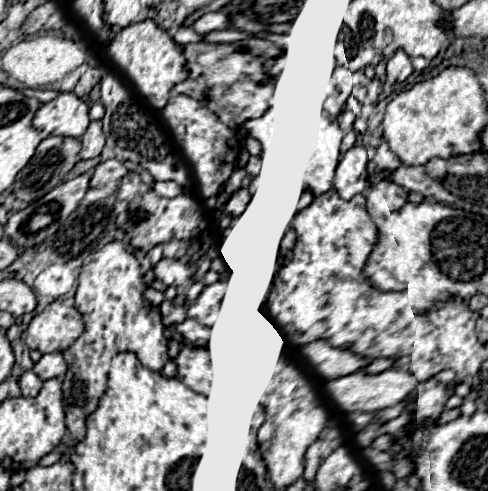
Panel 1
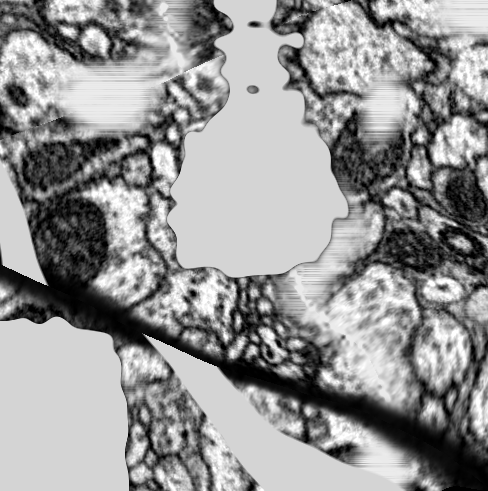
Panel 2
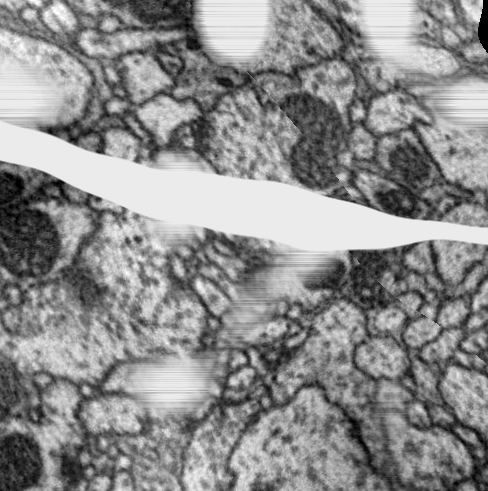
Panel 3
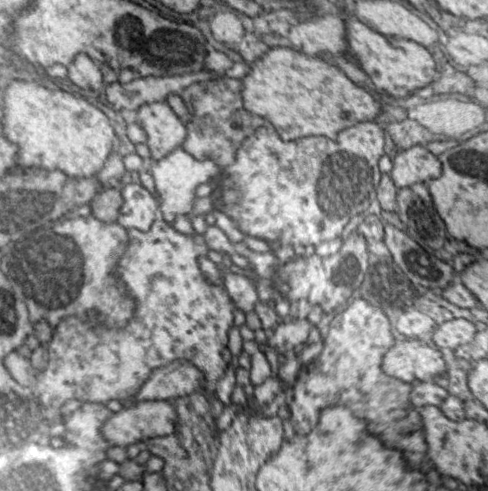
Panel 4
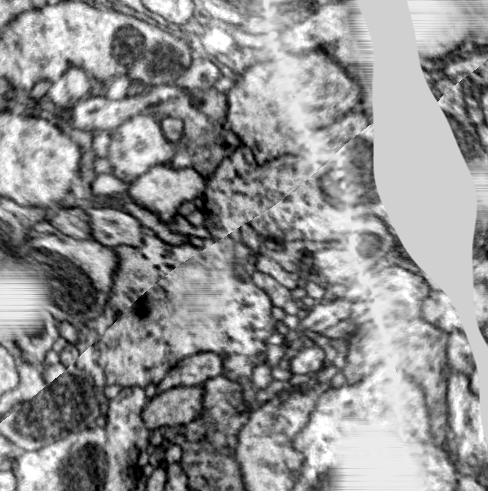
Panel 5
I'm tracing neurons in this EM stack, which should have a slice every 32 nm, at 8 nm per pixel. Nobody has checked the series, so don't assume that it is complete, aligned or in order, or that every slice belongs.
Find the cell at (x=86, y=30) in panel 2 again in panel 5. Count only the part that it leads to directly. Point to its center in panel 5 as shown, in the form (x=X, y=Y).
(x=70, y=88)

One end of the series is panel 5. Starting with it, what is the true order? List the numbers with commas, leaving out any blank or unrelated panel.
5, 3, 4, 1, 2

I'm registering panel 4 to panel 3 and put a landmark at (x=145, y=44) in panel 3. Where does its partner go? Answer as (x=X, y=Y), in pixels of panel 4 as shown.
(x=161, y=92)

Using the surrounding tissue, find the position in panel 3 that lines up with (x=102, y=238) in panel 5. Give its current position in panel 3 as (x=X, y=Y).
(x=93, y=202)

